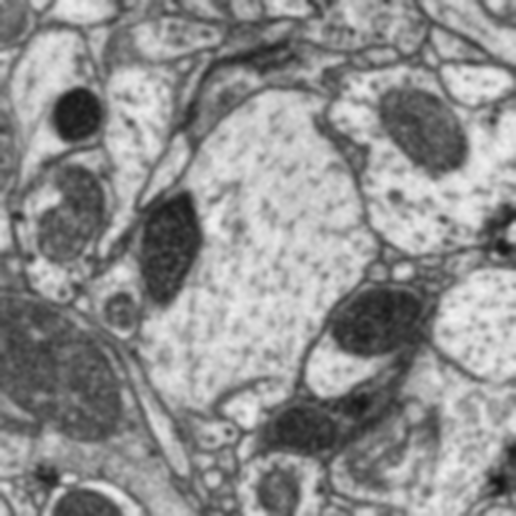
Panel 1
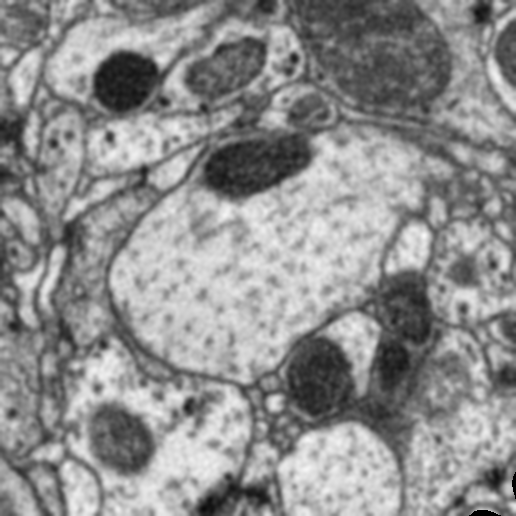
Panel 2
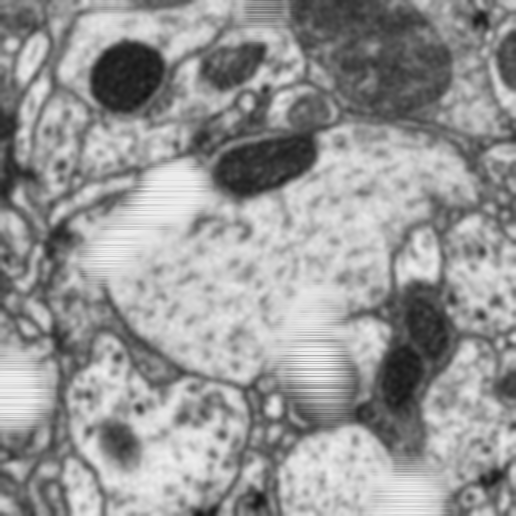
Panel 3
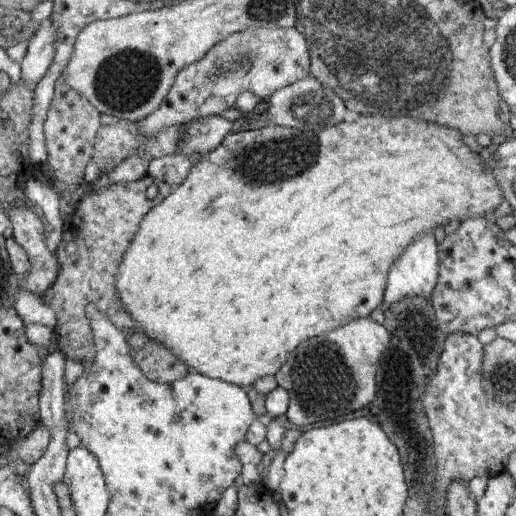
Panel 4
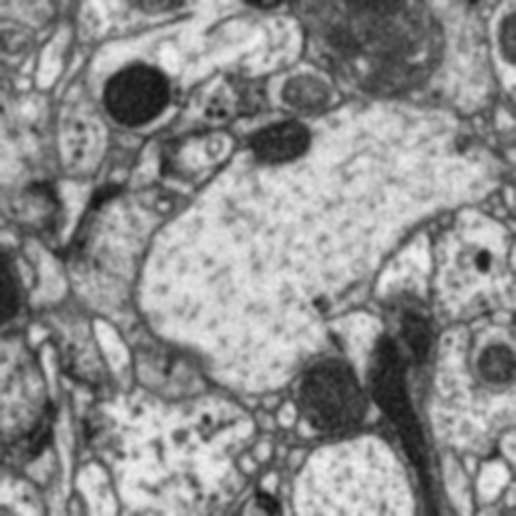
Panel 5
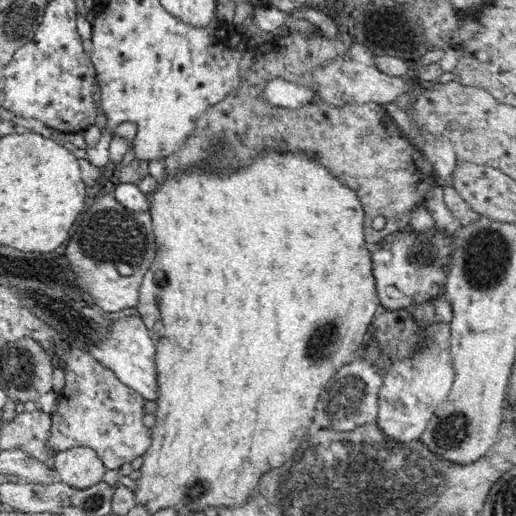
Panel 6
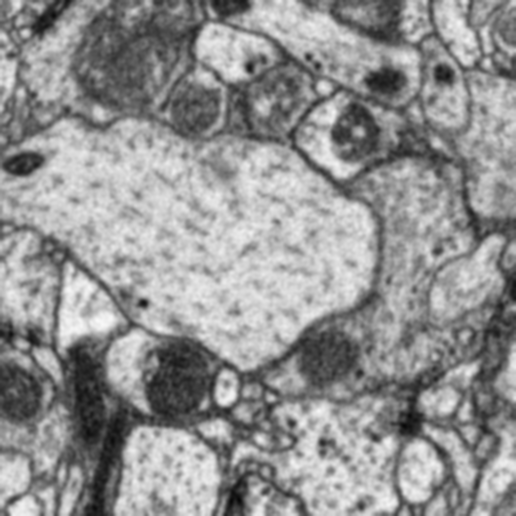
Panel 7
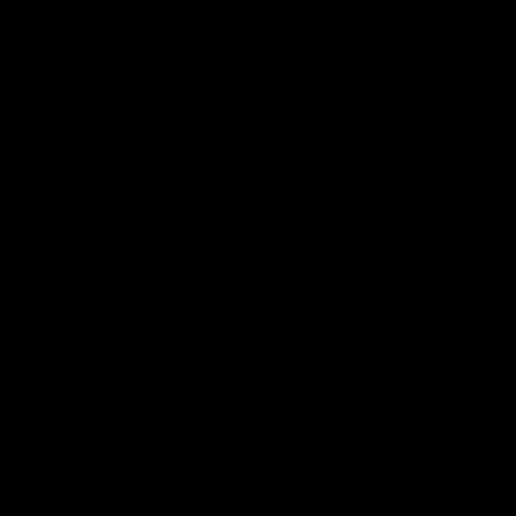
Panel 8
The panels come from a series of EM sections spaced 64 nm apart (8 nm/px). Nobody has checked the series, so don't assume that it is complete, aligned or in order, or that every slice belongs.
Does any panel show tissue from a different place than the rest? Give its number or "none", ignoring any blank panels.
none

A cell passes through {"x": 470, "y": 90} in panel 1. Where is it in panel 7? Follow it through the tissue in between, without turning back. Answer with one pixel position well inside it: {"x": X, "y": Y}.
{"x": 419, "y": 472}

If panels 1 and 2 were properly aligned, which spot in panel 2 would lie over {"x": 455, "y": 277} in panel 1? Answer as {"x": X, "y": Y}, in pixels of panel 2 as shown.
{"x": 284, "y": 446}

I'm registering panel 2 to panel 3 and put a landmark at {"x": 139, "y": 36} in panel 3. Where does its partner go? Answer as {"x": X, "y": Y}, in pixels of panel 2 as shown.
{"x": 136, "y": 44}

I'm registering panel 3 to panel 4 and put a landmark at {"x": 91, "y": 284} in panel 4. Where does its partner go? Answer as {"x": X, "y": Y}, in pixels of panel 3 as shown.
{"x": 84, "y": 288}

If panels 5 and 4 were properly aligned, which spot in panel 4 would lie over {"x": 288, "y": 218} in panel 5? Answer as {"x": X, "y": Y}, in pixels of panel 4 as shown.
{"x": 296, "y": 233}

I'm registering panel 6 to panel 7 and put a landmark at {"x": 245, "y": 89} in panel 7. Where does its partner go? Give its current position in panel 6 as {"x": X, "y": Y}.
{"x": 390, "y": 369}

